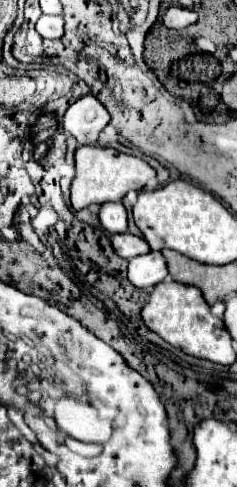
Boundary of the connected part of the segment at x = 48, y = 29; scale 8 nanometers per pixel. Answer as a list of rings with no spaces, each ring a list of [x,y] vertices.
[[[41,16],[37,22],[37,32],[43,38],[61,38],[63,36],[63,16]]]

